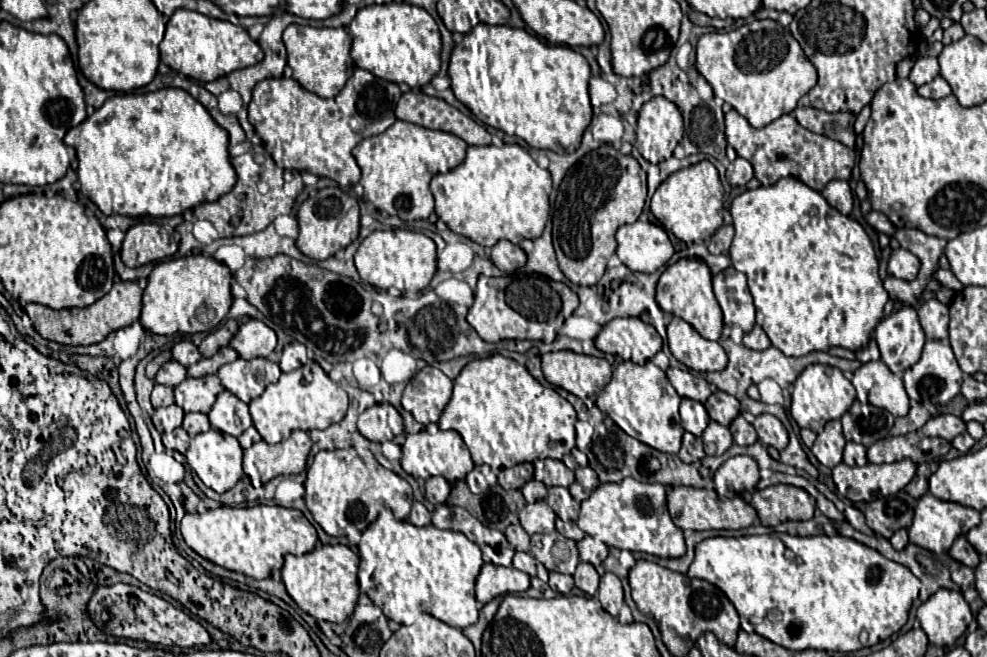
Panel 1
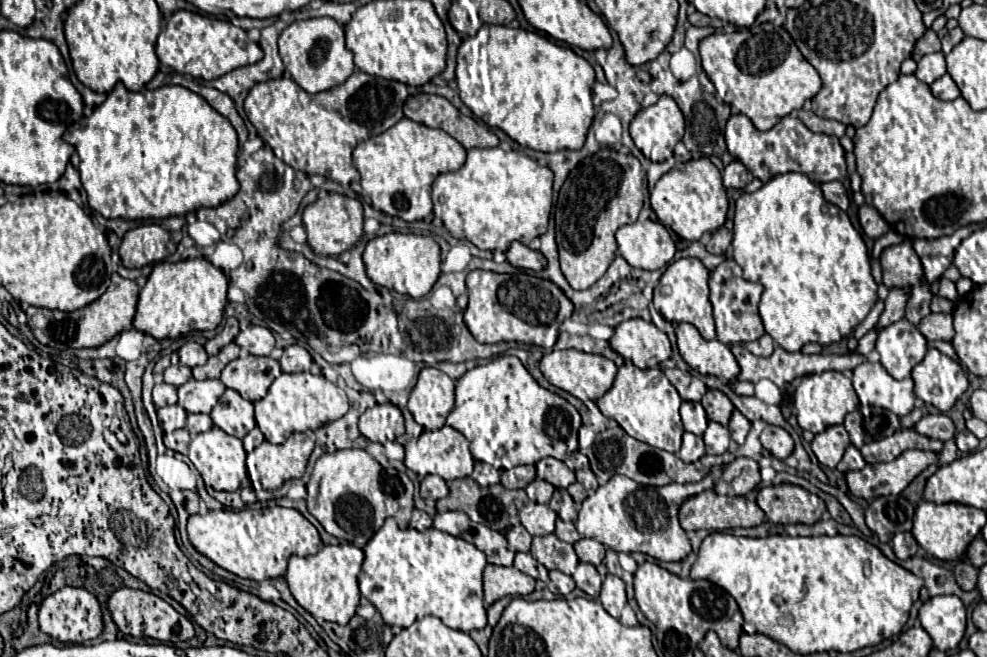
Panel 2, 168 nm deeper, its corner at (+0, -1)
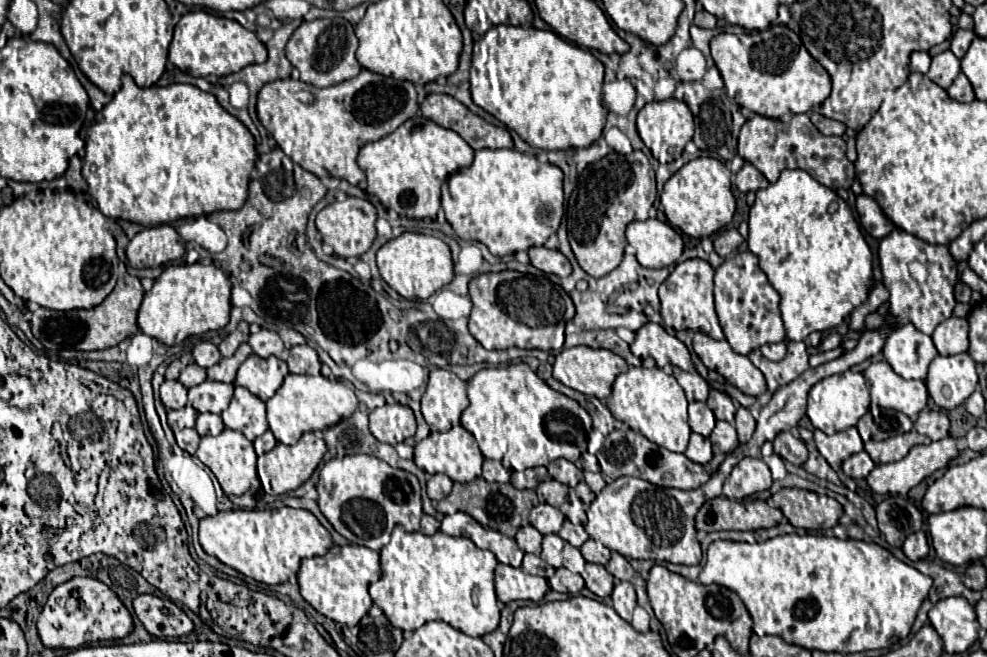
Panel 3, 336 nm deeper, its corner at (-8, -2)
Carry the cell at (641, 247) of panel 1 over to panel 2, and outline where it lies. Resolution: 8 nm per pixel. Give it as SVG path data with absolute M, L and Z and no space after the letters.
M646 220L620 226L616 232L616 242L622 258L642 270L664 268L676 252L666 226L658 221Z

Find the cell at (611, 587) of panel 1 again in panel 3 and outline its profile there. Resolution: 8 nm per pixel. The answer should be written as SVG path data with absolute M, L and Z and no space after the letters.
M620 581L614 591L612 591L612 607L614 611L624 619L624 621L632 621L632 611L636 607L636 593L632 583L628 581Z

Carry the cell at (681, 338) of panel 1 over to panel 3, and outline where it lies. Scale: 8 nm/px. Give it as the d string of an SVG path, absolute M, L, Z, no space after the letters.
M696 333L692 345L708 369L718 371L730 385L738 387L742 393L760 397L762 393L768 391L762 371L754 367L748 357L734 353L726 339L716 341L710 339L708 335Z

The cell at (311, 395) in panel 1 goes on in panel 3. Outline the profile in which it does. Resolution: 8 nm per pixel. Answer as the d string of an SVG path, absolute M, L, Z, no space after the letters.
M288 375L282 387L266 401L270 431L278 443L294 445L306 431L324 431L336 425L340 419L350 417L358 409L354 389L342 381L330 381L322 375Z

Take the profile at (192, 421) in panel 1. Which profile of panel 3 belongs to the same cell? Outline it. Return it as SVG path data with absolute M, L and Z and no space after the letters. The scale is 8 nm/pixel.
M200 413L198 421L196 421L196 431L204 437L204 435L220 435L224 431L224 423L220 415L214 413Z

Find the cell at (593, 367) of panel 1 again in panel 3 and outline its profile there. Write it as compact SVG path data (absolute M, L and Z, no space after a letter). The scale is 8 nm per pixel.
M570 347L570 349L562 349L556 359L554 359L554 377L564 383L566 387L572 387L584 395L592 395L598 399L608 399L612 393L612 383L616 379L616 375L620 375L622 371L628 369L628 363L608 351L608 349L592 349L592 347Z

